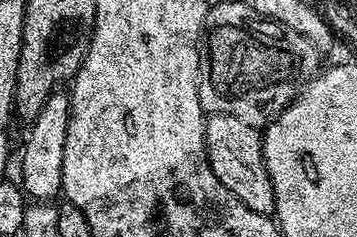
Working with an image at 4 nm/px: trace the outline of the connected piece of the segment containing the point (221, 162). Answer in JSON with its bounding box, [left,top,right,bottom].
[206,115,275,213]

